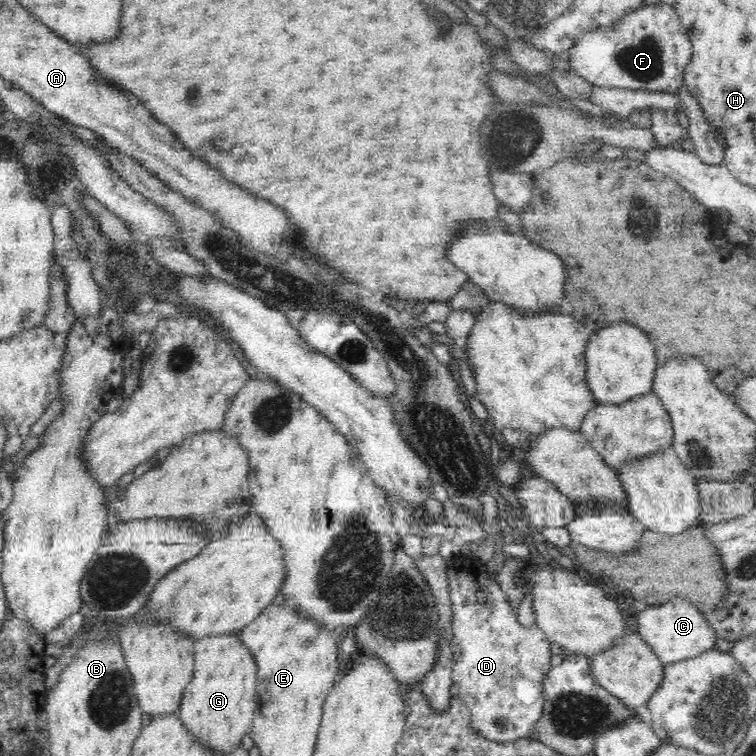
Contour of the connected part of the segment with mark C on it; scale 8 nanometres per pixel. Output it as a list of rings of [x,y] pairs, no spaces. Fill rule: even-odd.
[[[681,599],[674,601],[659,602],[658,606],[647,607],[646,610],[637,614],[638,634],[654,649],[658,659],[662,663],[672,664],[681,660],[690,660],[704,655],[705,652],[713,651],[718,644],[718,633],[705,618],[705,612],[700,611],[694,604],[687,603]]]

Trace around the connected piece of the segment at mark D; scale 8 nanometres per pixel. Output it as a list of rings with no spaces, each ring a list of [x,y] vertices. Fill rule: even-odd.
[[[462,555],[448,560],[448,567],[446,569],[449,578],[449,590],[448,594],[453,603],[453,623],[452,623],[452,654],[453,654],[453,682],[458,684],[458,690],[460,691],[459,698],[467,706],[471,714],[471,727],[482,737],[498,742],[516,742],[520,739],[533,739],[537,740],[536,734],[538,732],[538,722],[544,714],[544,704],[546,702],[545,693],[545,681],[549,676],[551,670],[550,658],[552,658],[552,653],[550,653],[550,642],[551,640],[546,636],[543,630],[540,630],[536,624],[524,627],[518,622],[517,614],[510,606],[507,595],[504,593],[500,586],[494,579],[492,579],[486,567],[478,559],[464,557]]]

